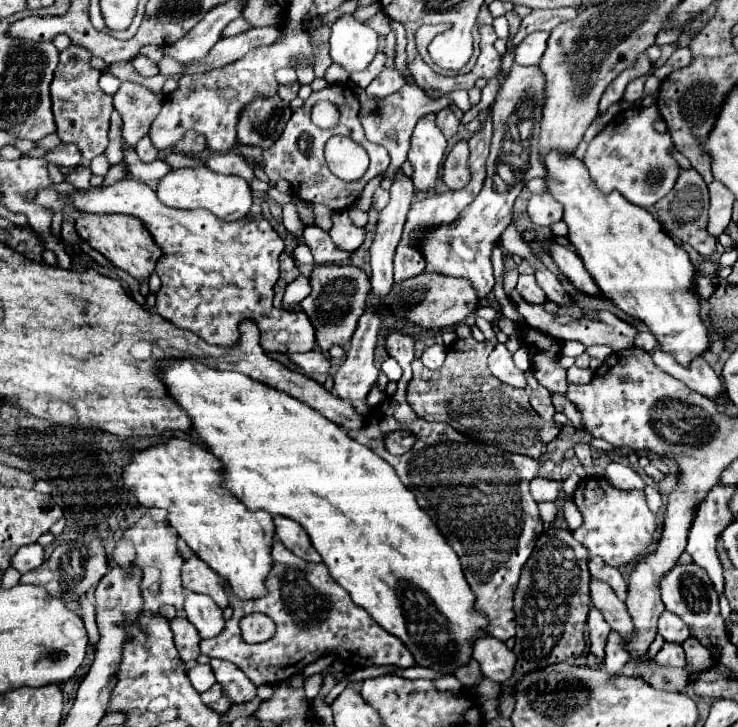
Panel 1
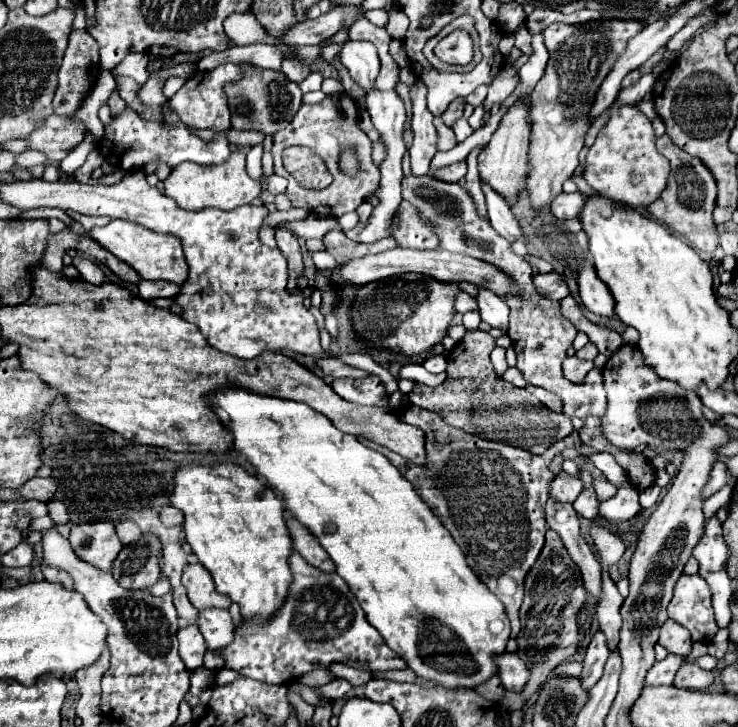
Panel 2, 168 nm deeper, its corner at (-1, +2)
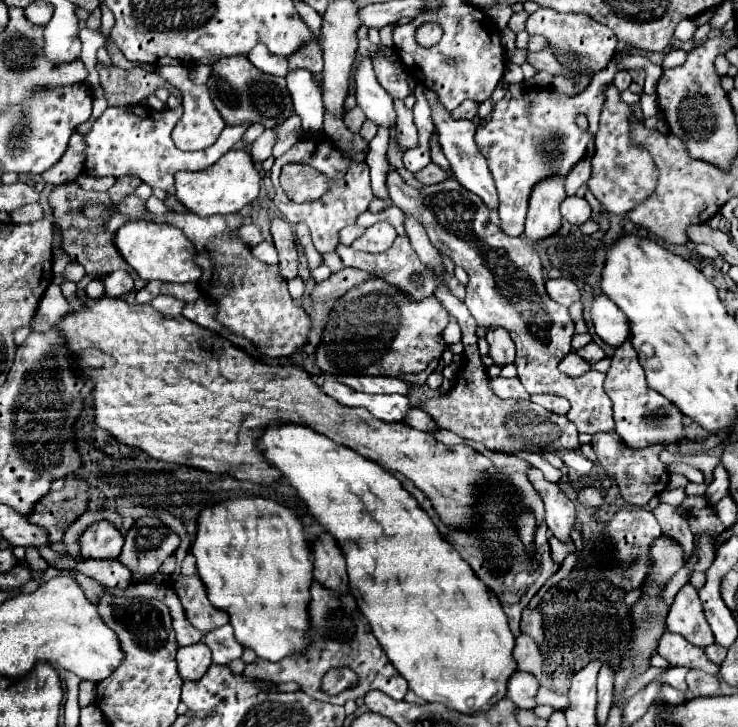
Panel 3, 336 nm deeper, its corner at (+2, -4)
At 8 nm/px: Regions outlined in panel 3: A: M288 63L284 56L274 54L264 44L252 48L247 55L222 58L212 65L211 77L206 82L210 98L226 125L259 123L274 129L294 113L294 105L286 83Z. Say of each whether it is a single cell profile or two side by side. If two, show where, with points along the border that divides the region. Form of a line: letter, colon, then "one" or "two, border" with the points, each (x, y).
A: two, border (246, 55), (247, 59), (263, 72), (285, 77)

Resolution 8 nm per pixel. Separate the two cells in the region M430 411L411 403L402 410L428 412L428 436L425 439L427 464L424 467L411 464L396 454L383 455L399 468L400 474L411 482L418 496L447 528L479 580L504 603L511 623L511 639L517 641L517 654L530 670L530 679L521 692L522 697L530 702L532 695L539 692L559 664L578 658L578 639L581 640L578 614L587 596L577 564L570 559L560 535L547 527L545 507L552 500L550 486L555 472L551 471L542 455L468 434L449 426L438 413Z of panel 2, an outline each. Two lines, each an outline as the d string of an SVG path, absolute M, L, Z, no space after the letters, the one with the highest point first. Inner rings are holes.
M411 403L402 410L402 412L428 412L428 436L425 439L427 464L424 467L411 464L409 460L396 454L383 455L399 468L400 474L411 482L418 496L447 528L466 556L468 566L477 573L479 580L504 603L511 623L511 639L515 639L521 629L519 609L524 599L525 578L540 556L548 531L545 507L552 500L550 486L555 472L551 471L542 455L528 452L525 448L468 434L460 428L449 426L438 413L430 411Z
M548 529L540 556L525 578L525 593L519 609L521 629L515 640L520 659L530 670L530 679L521 695L530 702L533 694L547 682L552 671L562 664L578 658L578 614L585 605L587 591L577 564L570 559L557 532Z

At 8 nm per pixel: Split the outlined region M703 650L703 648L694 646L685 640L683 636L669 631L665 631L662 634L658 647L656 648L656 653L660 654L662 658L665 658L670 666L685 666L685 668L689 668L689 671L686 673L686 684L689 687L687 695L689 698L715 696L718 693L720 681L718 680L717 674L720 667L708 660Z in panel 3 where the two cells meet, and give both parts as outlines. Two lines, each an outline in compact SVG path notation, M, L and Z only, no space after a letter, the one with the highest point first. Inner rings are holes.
M665 631L659 640L656 653L665 658L672 667L685 666L685 668L703 670L711 675L717 675L719 665L708 660L703 648L694 646L683 636Z
M689 669L686 673L688 697L715 696L720 686L718 676L711 675L703 670Z

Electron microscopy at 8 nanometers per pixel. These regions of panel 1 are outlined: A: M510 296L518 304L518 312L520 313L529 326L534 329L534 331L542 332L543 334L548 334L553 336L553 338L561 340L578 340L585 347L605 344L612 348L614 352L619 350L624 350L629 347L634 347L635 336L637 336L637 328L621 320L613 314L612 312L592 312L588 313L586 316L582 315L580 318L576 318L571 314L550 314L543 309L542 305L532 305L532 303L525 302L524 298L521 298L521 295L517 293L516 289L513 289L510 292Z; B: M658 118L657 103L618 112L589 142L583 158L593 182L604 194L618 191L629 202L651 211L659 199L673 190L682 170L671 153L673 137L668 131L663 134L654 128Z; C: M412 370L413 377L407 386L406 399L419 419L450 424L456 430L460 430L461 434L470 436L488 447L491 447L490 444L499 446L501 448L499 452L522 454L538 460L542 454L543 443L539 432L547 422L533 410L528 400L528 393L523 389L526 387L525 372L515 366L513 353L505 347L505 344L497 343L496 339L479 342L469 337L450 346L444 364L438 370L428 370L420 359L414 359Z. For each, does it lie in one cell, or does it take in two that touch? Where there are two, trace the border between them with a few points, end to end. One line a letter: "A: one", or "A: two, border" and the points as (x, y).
A: one
B: one
C: two, border (496, 342), (487, 357), (489, 372), (494, 377), (511, 386), (522, 388)

